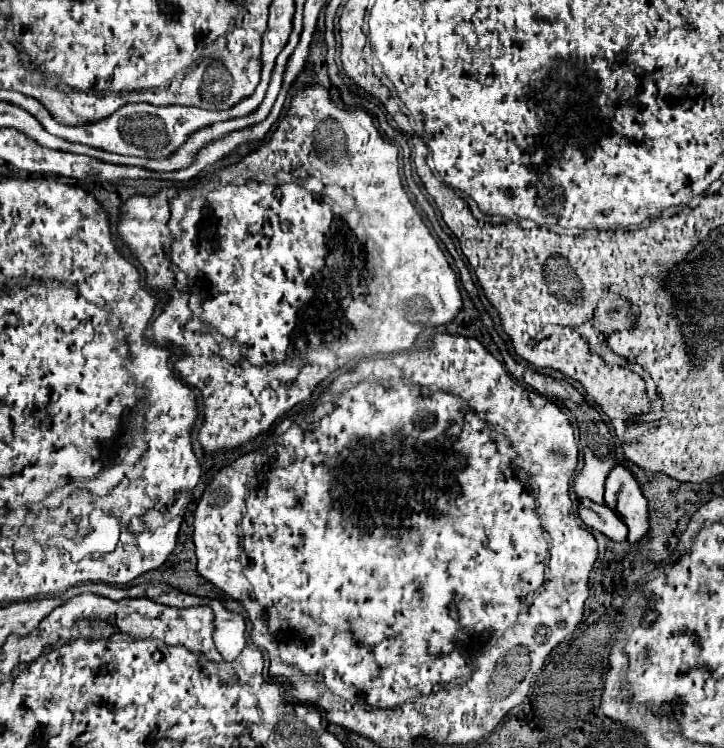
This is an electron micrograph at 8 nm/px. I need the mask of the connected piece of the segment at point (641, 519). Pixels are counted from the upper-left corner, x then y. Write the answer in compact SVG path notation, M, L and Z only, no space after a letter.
M616 462L606 478L604 502L616 514L622 516L622 522L628 526L628 540L640 540L648 530L648 502L642 496L640 484L636 482L630 468Z

